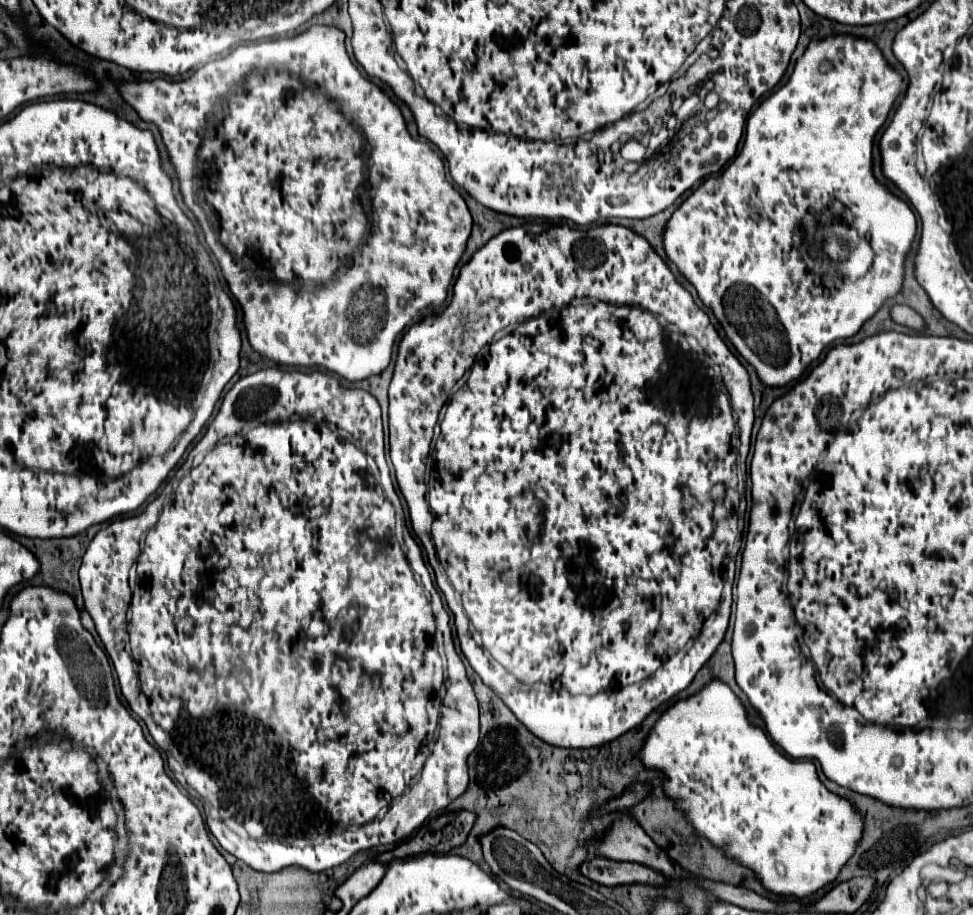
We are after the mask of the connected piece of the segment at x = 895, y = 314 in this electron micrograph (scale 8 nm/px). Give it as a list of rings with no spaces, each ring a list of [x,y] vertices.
[[[895,305],[891,309],[891,317],[893,317],[893,321],[897,321],[897,323],[909,327],[909,329],[915,329],[915,331],[925,329],[925,319],[907,305]]]

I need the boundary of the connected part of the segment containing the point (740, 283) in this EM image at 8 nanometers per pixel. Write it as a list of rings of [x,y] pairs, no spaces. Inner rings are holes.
[[[831,35],[831,37],[825,37],[825,39],[813,39],[807,47],[807,51],[803,53],[803,57],[797,59],[795,63],[795,69],[789,77],[789,81],[779,87],[773,95],[769,95],[757,109],[755,113],[749,117],[747,121],[747,135],[745,135],[745,143],[741,147],[741,151],[737,153],[737,157],[725,167],[723,173],[719,173],[717,177],[709,177],[705,179],[697,191],[693,191],[679,207],[677,211],[671,215],[671,219],[667,221],[665,225],[665,231],[663,231],[663,247],[665,247],[665,253],[669,257],[669,261],[673,261],[677,265],[677,269],[681,271],[681,275],[697,289],[699,293],[699,299],[713,311],[713,315],[717,317],[717,321],[721,323],[727,339],[733,343],[733,347],[755,367],[757,371],[757,377],[763,385],[767,387],[783,387],[795,379],[799,379],[807,367],[823,353],[823,349],[827,349],[833,341],[837,339],[849,339],[853,337],[867,319],[871,319],[887,299],[895,297],[897,293],[901,293],[903,289],[903,277],[905,277],[905,259],[911,251],[911,245],[915,241],[915,233],[917,233],[917,217],[911,209],[911,205],[907,201],[903,201],[901,197],[893,195],[891,189],[883,183],[877,181],[875,173],[873,173],[873,141],[875,141],[875,135],[877,131],[881,129],[881,125],[885,123],[897,95],[901,93],[901,83],[903,83],[903,77],[899,71],[895,71],[887,59],[883,57],[883,51],[871,41],[871,39],[861,39],[861,37],[853,37],[853,35]],[[821,61],[833,61],[835,67],[833,71],[827,71],[827,73],[821,73],[819,71],[819,65]],[[833,199],[839,199],[841,203],[845,203],[847,211],[845,211],[845,219],[851,227],[855,227],[859,231],[859,235],[867,235],[871,237],[871,245],[875,249],[875,261],[873,261],[873,267],[869,269],[869,273],[861,279],[857,279],[855,283],[847,281],[843,277],[833,281],[831,285],[825,285],[813,271],[807,271],[807,265],[805,265],[805,253],[801,253],[801,247],[803,247],[803,241],[799,237],[793,235],[793,229],[795,225],[801,221],[801,217],[811,211],[811,213],[821,213],[823,207],[827,209],[831,205]]]

